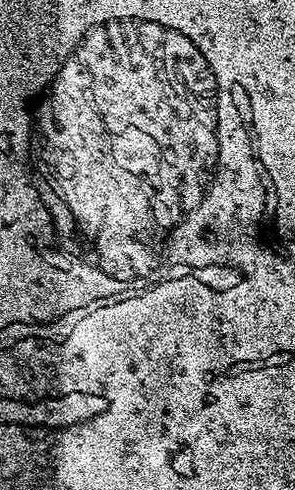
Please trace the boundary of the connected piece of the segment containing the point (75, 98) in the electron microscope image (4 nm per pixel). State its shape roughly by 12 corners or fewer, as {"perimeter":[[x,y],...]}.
{"perimeter":[[89,24],[25,107],[25,180],[86,305],[200,277],[221,76]]}

